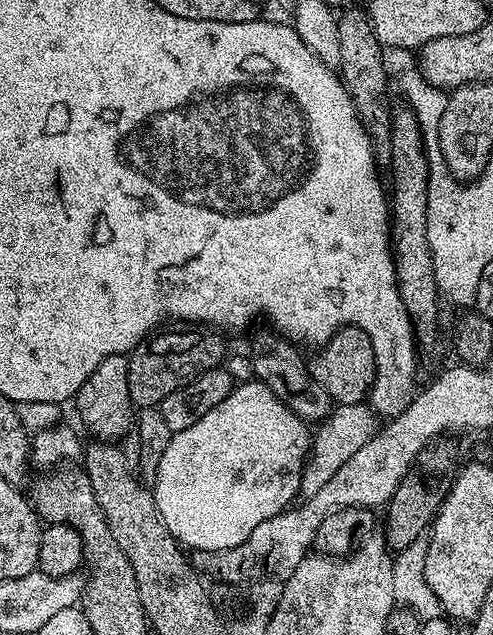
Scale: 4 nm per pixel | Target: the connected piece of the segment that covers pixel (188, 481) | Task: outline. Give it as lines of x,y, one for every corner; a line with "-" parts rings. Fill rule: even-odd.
257,380
249,381
243,386
242,383
235,385
232,393
223,402
216,404
216,408
212,408
212,412
200,416
200,420
196,420
196,424
192,424
192,428
184,428
178,434
171,434
168,448
164,448
164,456
160,456
160,468
152,483
154,503
170,534
173,530
176,532
190,530
191,526
188,526
188,522
202,522
202,534
198,534
198,526
194,526
194,543
189,547
194,552
231,550
244,544
244,540
248,540
248,536
252,536
252,528
256,528
256,524
264,524
264,520
287,509
299,497
300,476
302,475
302,465
306,462
308,447
312,441
311,431
308,429
307,423
296,417
264,383

